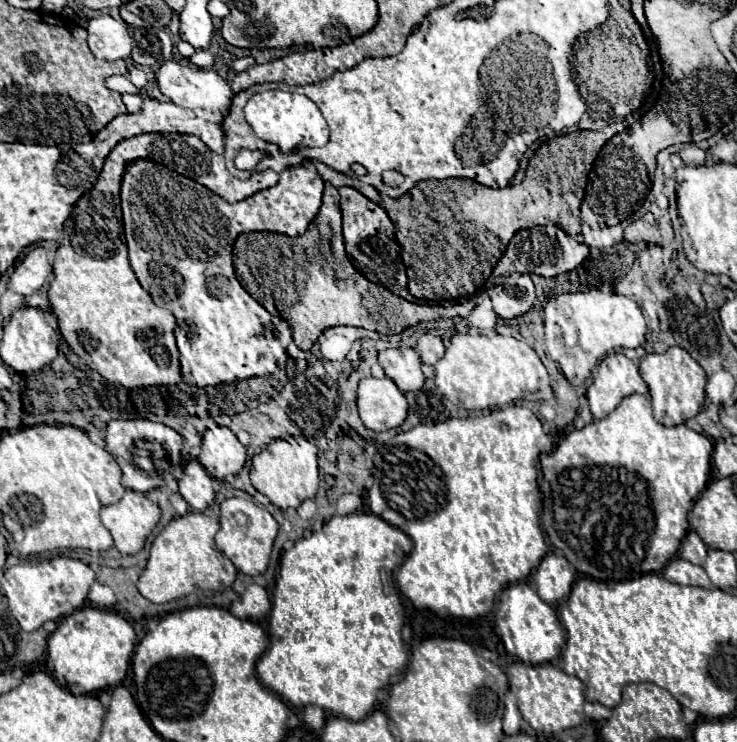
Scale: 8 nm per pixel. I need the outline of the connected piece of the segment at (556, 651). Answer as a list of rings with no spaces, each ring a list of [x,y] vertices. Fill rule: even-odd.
[[[527,582],[509,584],[501,592],[494,628],[505,649],[527,664],[541,664],[557,658],[565,644],[565,630],[555,610],[547,602],[543,602]]]

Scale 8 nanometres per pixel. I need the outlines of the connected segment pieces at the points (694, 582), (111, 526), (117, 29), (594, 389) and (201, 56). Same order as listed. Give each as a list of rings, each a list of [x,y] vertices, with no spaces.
[[[673,558],[665,566],[663,576],[675,584],[691,584],[691,586],[701,586],[701,588],[713,588],[707,572],[701,566],[695,566],[683,558]]]
[[[127,490],[119,502],[101,508],[101,522],[103,522],[105,528],[111,532],[113,542],[115,542],[115,548],[117,548],[121,554],[137,554],[137,552],[143,548],[147,536],[149,536],[149,534],[153,532],[153,528],[157,526],[159,518],[161,518],[159,506],[157,506],[155,502],[151,502],[145,494],[133,492],[133,490]]]
[[[109,14],[87,20],[87,44],[95,58],[101,60],[125,60],[131,54],[133,38],[123,20],[115,20]]]
[[[611,352],[601,360],[597,378],[587,388],[587,400],[593,416],[605,418],[629,394],[647,394],[647,384],[639,376],[637,366],[625,354]]]
[[[197,50],[193,56],[189,56],[189,62],[195,64],[197,68],[209,68],[213,66],[213,54],[207,50]]]

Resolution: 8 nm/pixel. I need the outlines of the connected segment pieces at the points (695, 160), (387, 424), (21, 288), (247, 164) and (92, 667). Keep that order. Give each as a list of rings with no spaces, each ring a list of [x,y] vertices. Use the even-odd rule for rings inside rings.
[[[687,146],[679,152],[679,158],[687,164],[687,166],[701,166],[705,162],[705,150],[697,148],[697,146]]]
[[[379,364],[372,367],[372,375],[363,378],[357,388],[359,416],[363,424],[375,432],[397,428],[407,418],[407,400]]]
[[[33,248],[15,268],[9,288],[23,294],[31,296],[35,290],[39,290],[51,274],[51,264],[47,260],[47,250],[45,248]]]
[[[242,149],[237,152],[234,162],[239,170],[250,171],[255,168],[255,166],[265,155],[266,153],[260,150],[250,151]]]
[[[83,606],[57,624],[57,630],[49,636],[47,654],[53,662],[55,680],[61,686],[69,688],[73,694],[93,694],[121,684],[135,650],[135,642],[137,634],[133,626],[119,612]]]

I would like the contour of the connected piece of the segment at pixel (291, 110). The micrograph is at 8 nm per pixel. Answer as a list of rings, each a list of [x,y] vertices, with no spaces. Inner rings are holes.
[[[267,90],[255,94],[245,106],[245,120],[251,124],[255,134],[267,142],[279,144],[281,152],[291,152],[293,148],[311,148],[325,146],[329,140],[329,128],[317,106],[301,94],[283,92],[283,90]]]

